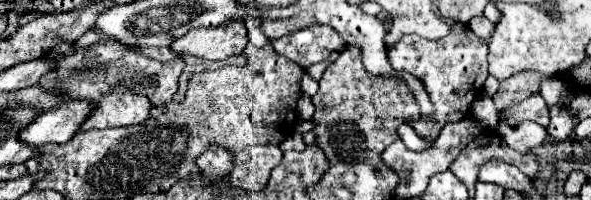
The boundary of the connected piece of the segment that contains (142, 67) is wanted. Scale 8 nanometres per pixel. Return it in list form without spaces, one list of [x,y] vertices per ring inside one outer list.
[[[116,41],[108,43],[94,43],[90,49],[82,49],[76,53],[66,53],[62,61],[58,61],[58,69],[54,73],[48,73],[42,77],[40,85],[50,85],[50,81],[62,81],[66,89],[70,89],[70,97],[80,101],[94,101],[102,93],[102,65],[112,65],[112,77],[116,83],[126,85],[128,89],[134,89],[136,93],[142,93],[150,99],[152,105],[166,105],[172,101],[174,93],[178,91],[178,77],[184,69],[184,59],[176,57],[168,63],[160,63],[154,59],[148,59],[124,45],[118,45]]]

